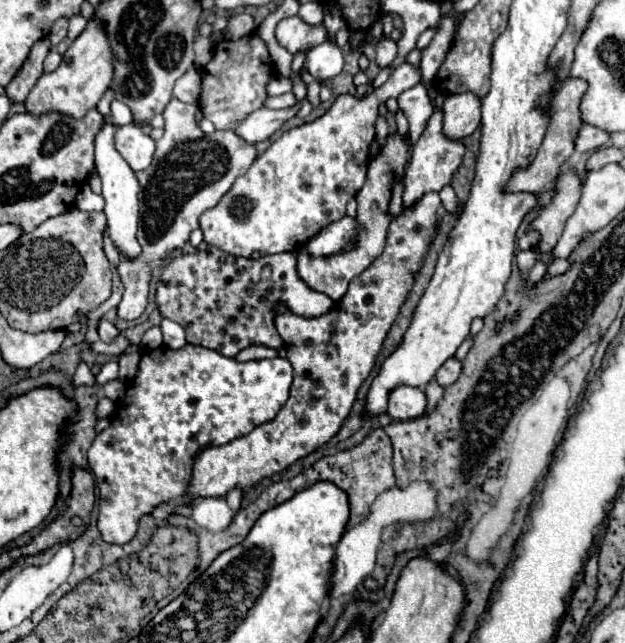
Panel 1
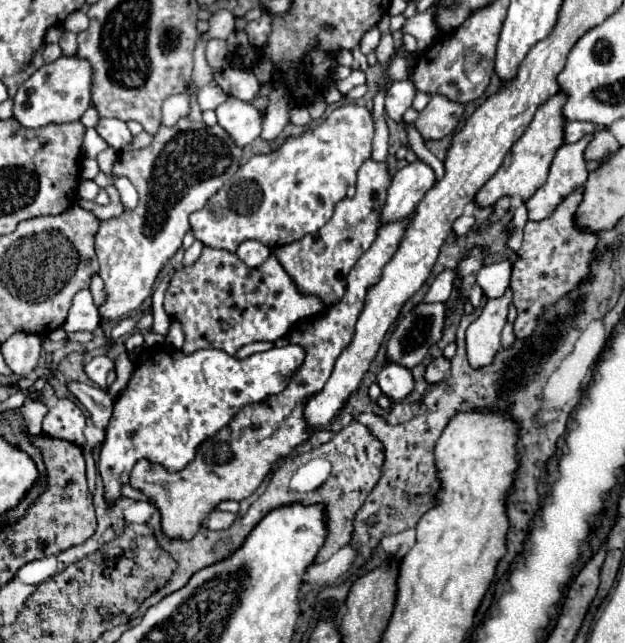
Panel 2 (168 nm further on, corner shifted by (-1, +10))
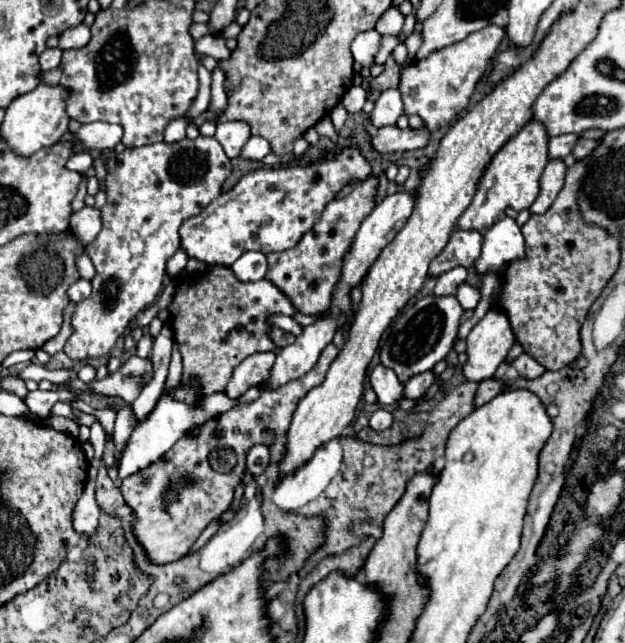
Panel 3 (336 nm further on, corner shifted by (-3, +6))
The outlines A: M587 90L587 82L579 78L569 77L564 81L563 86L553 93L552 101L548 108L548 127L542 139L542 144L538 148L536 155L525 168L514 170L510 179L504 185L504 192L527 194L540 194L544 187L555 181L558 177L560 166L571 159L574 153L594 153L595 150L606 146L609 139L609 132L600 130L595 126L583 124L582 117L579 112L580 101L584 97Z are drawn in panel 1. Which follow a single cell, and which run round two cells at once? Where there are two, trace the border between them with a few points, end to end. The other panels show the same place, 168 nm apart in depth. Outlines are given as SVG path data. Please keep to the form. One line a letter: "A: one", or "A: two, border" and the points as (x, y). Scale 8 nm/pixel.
A: two, border (583, 125), (578, 129), (573, 142), (573, 148), (576, 151)

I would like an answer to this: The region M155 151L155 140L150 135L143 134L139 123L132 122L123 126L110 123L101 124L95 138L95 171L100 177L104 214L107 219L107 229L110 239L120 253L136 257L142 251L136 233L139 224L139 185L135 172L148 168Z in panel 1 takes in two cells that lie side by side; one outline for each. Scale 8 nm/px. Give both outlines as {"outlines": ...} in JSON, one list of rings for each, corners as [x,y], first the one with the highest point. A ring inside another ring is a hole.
{"outlines":[[[[132,122],[118,127],[114,133],[114,148],[135,173],[150,166],[155,140],[150,135],[143,134],[139,123]]],[[[110,123],[101,124],[101,128],[95,138],[95,171],[100,177],[102,185],[103,200],[105,200],[104,214],[107,219],[107,229],[110,239],[120,253],[126,256],[136,257],[142,251],[138,243],[136,233],[139,224],[139,185],[135,173],[126,163],[126,160],[119,156],[114,148],[114,133],[118,130],[118,125]]]]}

